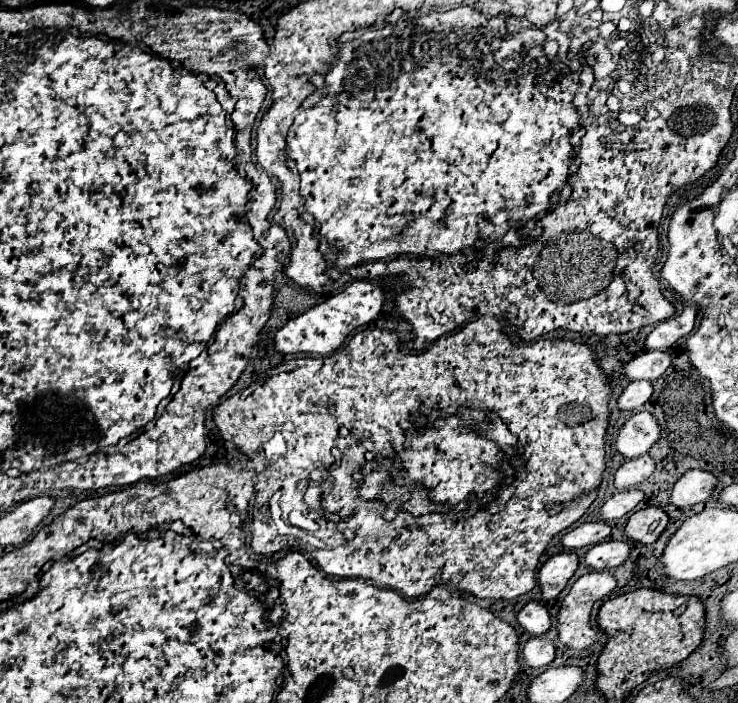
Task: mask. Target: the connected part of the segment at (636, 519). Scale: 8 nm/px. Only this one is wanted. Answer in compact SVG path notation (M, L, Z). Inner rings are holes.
M644 508L638 510L630 516L628 524L626 524L626 536L640 542L640 544L654 544L658 540L658 536L664 532L664 528L668 526L668 514L662 512L660 508Z

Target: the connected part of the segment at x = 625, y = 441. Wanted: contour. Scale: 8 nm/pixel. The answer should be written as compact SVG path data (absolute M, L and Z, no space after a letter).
M650 412L634 414L620 430L616 440L616 450L624 458L638 458L648 454L648 450L658 442L660 426Z

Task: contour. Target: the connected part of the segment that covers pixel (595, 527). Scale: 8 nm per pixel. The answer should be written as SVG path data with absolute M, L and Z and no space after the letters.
M584 522L578 528L570 530L562 536L562 546L566 550L578 550L582 546L594 546L610 538L610 524L608 522Z

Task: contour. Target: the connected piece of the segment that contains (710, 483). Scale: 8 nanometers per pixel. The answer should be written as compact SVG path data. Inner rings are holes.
M688 470L672 488L672 504L678 508L688 508L710 500L718 478L708 470Z

